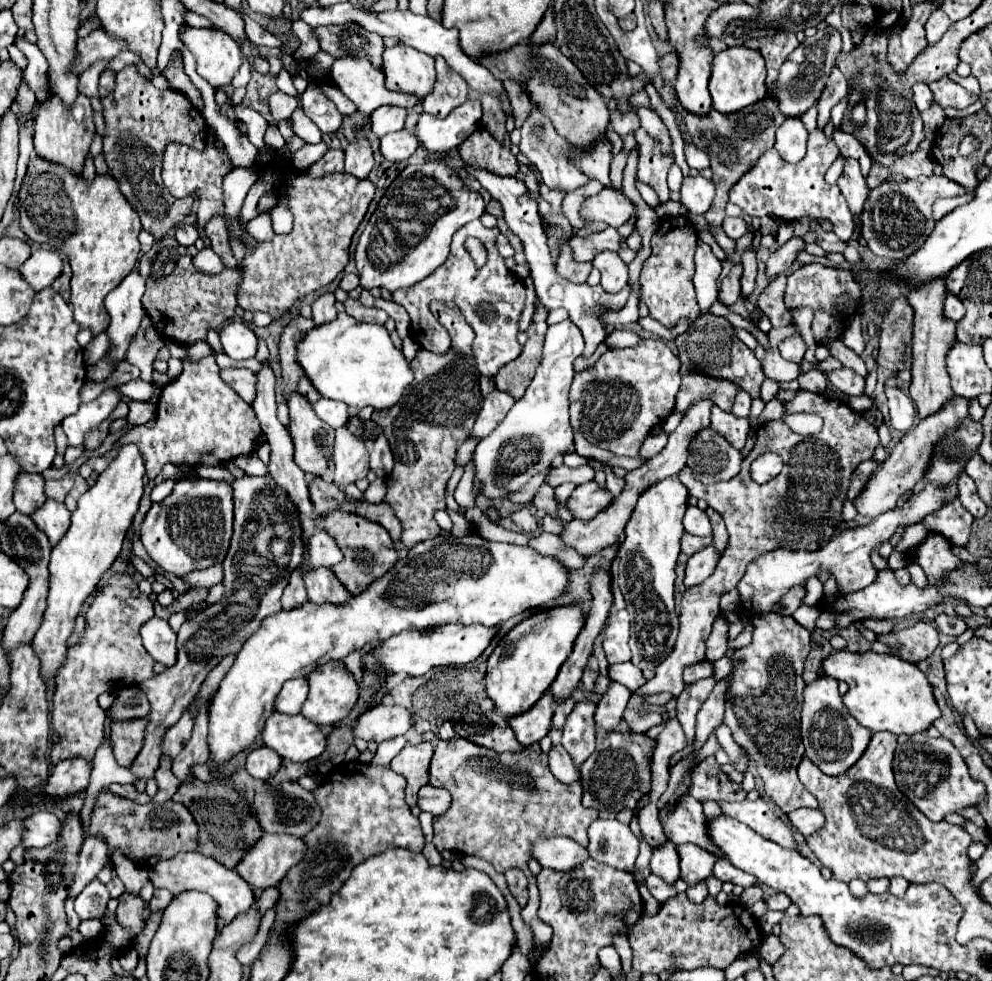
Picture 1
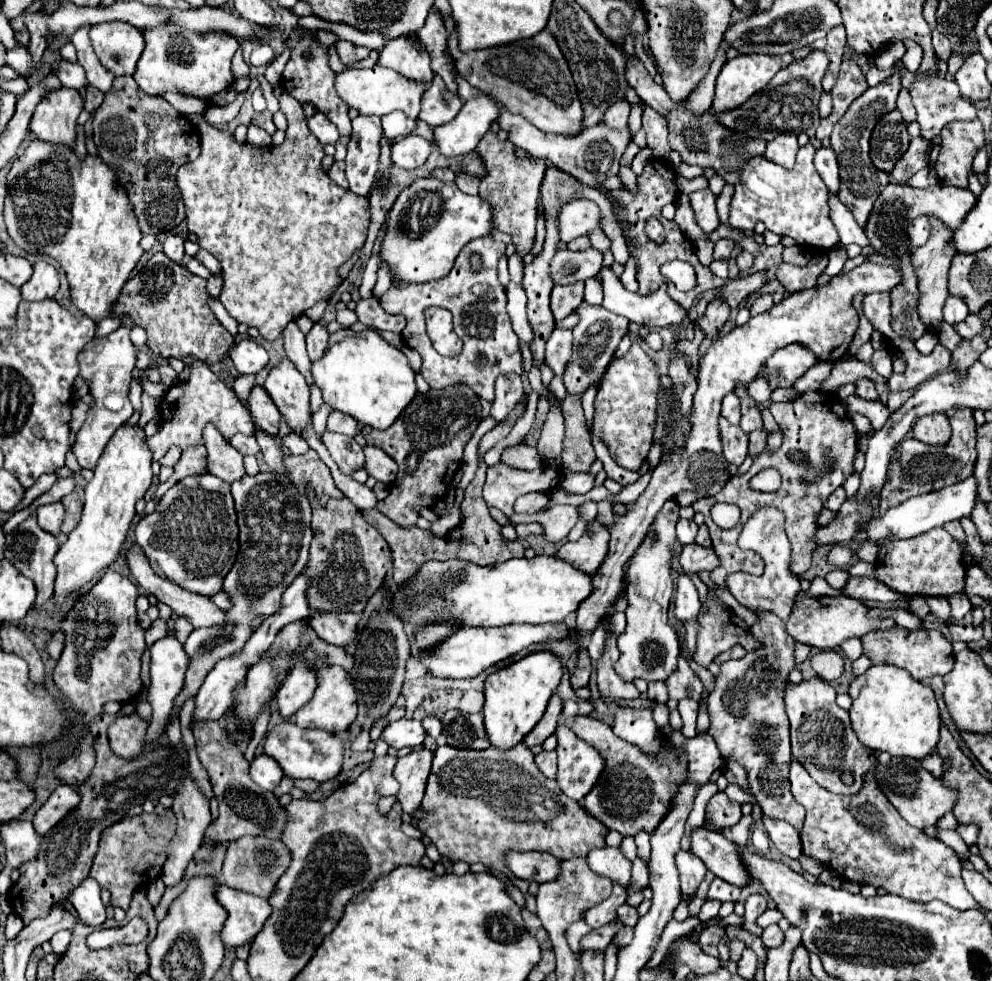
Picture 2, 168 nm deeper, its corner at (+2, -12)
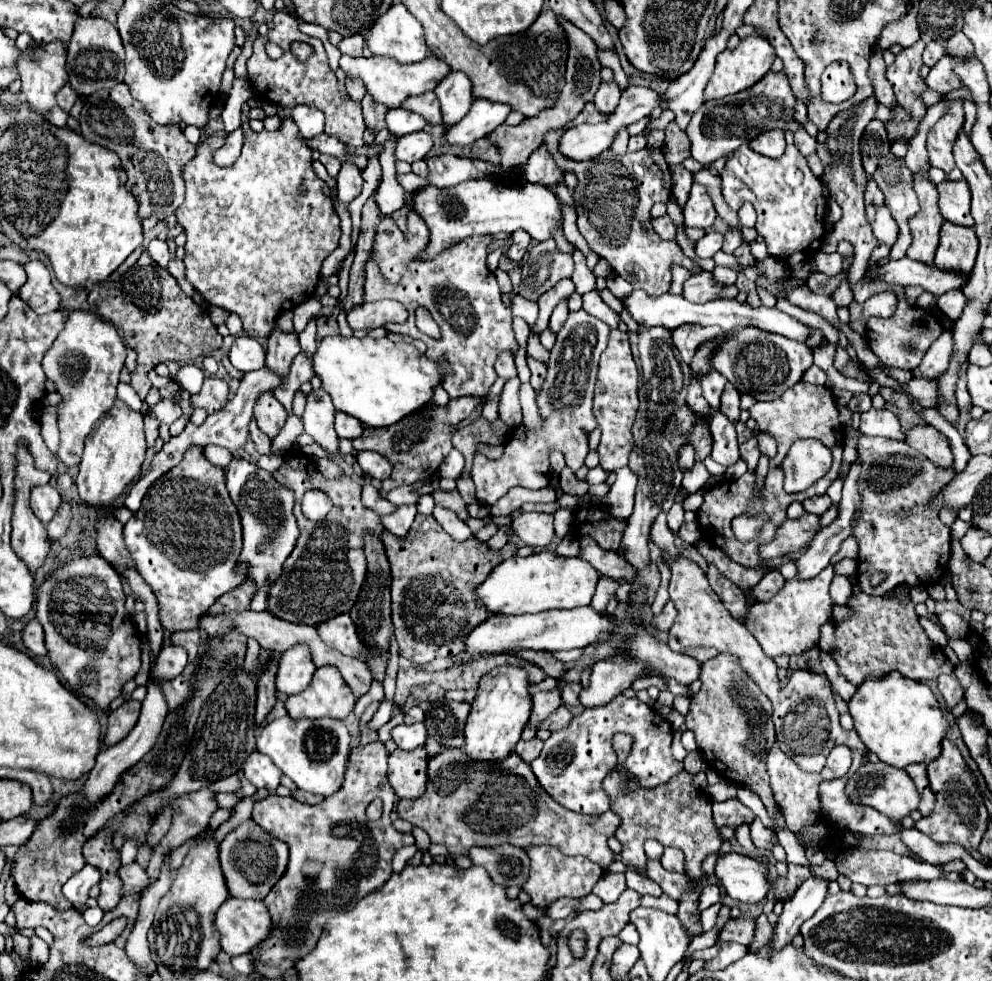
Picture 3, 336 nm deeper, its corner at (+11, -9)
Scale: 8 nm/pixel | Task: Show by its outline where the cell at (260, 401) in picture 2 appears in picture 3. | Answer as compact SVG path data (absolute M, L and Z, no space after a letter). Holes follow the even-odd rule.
M272 392L262 394L258 398L258 404L254 406L254 418L258 422L258 428L268 436L268 438L276 438L278 432L282 430L284 422L286 422L288 412L284 410L284 406L272 396Z

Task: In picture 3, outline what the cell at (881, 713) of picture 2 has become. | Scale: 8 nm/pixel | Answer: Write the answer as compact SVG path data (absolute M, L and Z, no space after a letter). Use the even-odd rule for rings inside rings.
M896 672L882 680L866 680L866 684L860 684L848 708L854 718L854 728L866 748L882 762L896 768L906 768L912 762L928 764L936 760L942 752L942 740L950 730L930 686Z

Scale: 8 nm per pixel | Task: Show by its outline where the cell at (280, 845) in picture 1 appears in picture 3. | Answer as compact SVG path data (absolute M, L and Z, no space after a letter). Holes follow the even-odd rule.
M252 820L240 824L220 842L220 864L230 896L264 900L288 866L288 846L266 834Z

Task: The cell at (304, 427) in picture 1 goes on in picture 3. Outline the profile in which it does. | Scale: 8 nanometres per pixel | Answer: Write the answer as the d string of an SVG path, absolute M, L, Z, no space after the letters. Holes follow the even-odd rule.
M272 328L268 336L268 348L266 348L266 366L274 368L276 372L282 372L282 380L286 378L286 372L290 370L290 364L294 356L300 352L298 344L298 332L284 332L280 328Z

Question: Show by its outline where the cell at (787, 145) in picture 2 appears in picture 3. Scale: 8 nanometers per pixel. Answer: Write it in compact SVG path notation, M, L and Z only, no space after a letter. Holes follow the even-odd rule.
M768 130L762 132L762 136L756 136L754 140L750 140L750 148L762 156L768 158L780 158L786 142L784 142L784 132L782 130Z

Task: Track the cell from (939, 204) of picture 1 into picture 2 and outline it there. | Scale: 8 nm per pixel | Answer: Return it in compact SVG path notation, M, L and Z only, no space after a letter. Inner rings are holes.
M919 217L919 219L915 219L915 223L911 223L911 227L907 227L907 235L911 235L913 249L927 243L929 233L931 233L931 221L927 217Z

